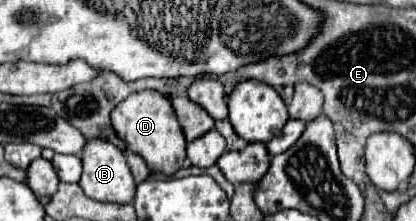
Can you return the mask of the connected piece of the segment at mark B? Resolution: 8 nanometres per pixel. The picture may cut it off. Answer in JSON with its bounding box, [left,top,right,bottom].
[79,138,135,204]

